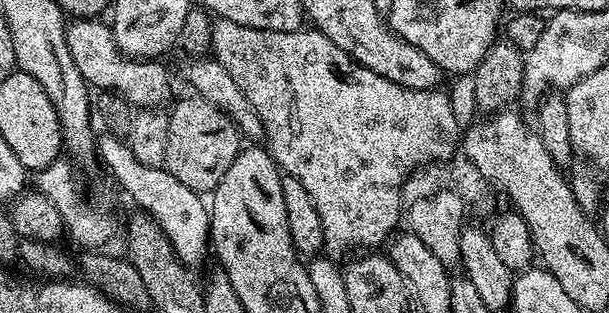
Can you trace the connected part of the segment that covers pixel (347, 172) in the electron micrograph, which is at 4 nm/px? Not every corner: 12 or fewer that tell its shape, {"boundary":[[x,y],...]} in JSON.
{"boundary":[[217,18],[211,54],[310,193],[324,251],[389,242],[457,154],[444,89],[315,29]]}

